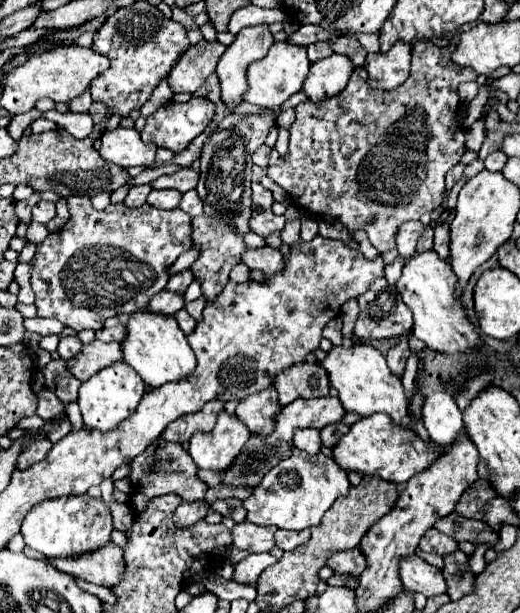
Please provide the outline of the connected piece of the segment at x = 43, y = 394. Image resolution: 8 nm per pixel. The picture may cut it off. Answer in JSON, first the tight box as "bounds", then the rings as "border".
{"bounds":[36,389,64,421],"border":[[[42,389],[36,393],[38,395],[38,409],[36,413],[44,419],[44,421],[52,421],[56,419],[62,411],[64,411],[64,403],[50,391],[50,389]]]}

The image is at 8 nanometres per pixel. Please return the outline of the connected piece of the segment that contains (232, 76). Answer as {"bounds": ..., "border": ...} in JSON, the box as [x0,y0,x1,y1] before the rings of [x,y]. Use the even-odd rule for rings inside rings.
{"bounds":[216,25,274,109],"border":[[[254,25],[244,27],[234,37],[234,43],[226,49],[226,53],[220,57],[216,73],[222,87],[222,101],[234,109],[242,101],[242,93],[246,91],[246,69],[250,63],[262,59],[270,45],[274,43],[270,27]]]}

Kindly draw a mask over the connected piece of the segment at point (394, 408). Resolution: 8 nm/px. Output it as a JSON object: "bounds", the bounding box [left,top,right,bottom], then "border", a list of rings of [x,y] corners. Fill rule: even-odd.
{"bounds":[318,343,408,425],"border":[[[368,343],[332,347],[326,353],[326,357],[322,361],[318,361],[318,365],[326,369],[328,381],[338,391],[340,401],[346,411],[354,411],[364,417],[384,411],[392,417],[392,421],[396,425],[408,425],[408,405],[406,405],[402,381],[390,373],[384,355],[376,347],[372,347]]]}

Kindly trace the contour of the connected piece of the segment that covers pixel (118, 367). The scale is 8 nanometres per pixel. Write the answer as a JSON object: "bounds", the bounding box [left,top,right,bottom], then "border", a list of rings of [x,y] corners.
{"bounds":[78,361,144,431],"border":[[[120,361],[108,365],[106,369],[98,371],[88,381],[84,381],[78,389],[78,405],[84,425],[98,431],[110,431],[136,411],[142,395],[144,395],[144,381],[140,379],[140,375],[136,375],[136,371],[132,371],[132,367],[128,367],[128,363]]]}

